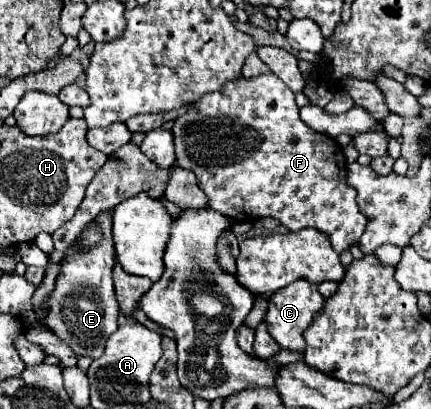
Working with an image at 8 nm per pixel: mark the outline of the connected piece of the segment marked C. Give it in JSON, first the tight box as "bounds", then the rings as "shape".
{"bounds":[265,279,325,351],"shape":[[[299,279],[295,283],[291,283],[289,287],[283,287],[281,291],[273,293],[269,297],[269,307],[265,311],[265,323],[269,327],[271,337],[281,345],[281,349],[289,349],[289,351],[305,351],[305,339],[303,339],[303,331],[311,325],[313,317],[323,311],[325,299],[323,295],[317,291],[317,285],[307,283],[305,279]]]}

